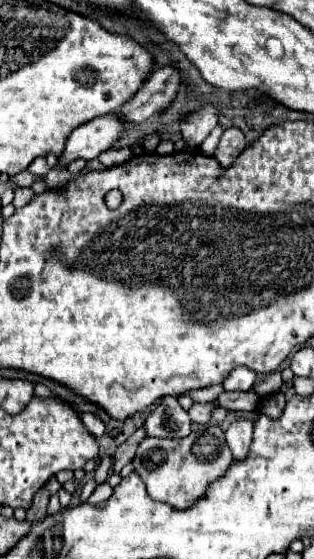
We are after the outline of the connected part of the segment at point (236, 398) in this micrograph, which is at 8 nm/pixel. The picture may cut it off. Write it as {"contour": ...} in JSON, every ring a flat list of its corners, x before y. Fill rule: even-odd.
{"contour":[[223,391,219,395,217,403,225,411,253,411,255,405,257,405,257,395,253,391,245,391,245,393,227,393,227,391]]}

